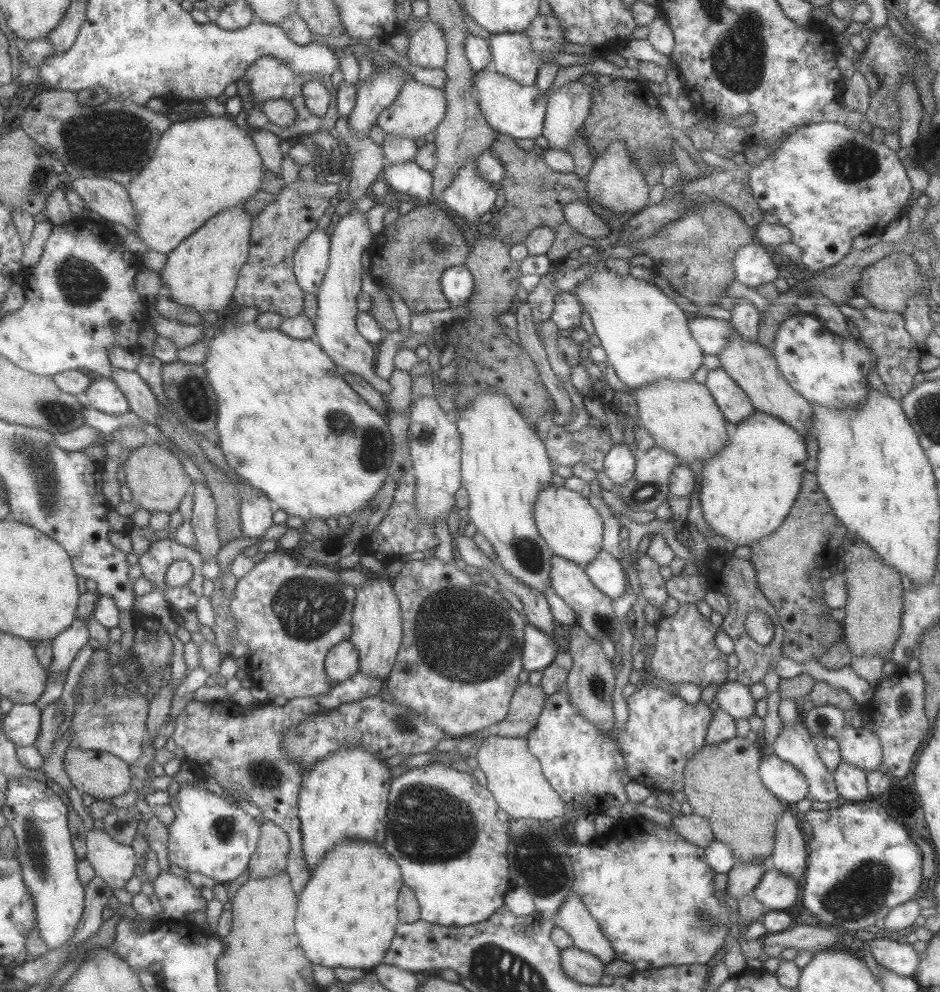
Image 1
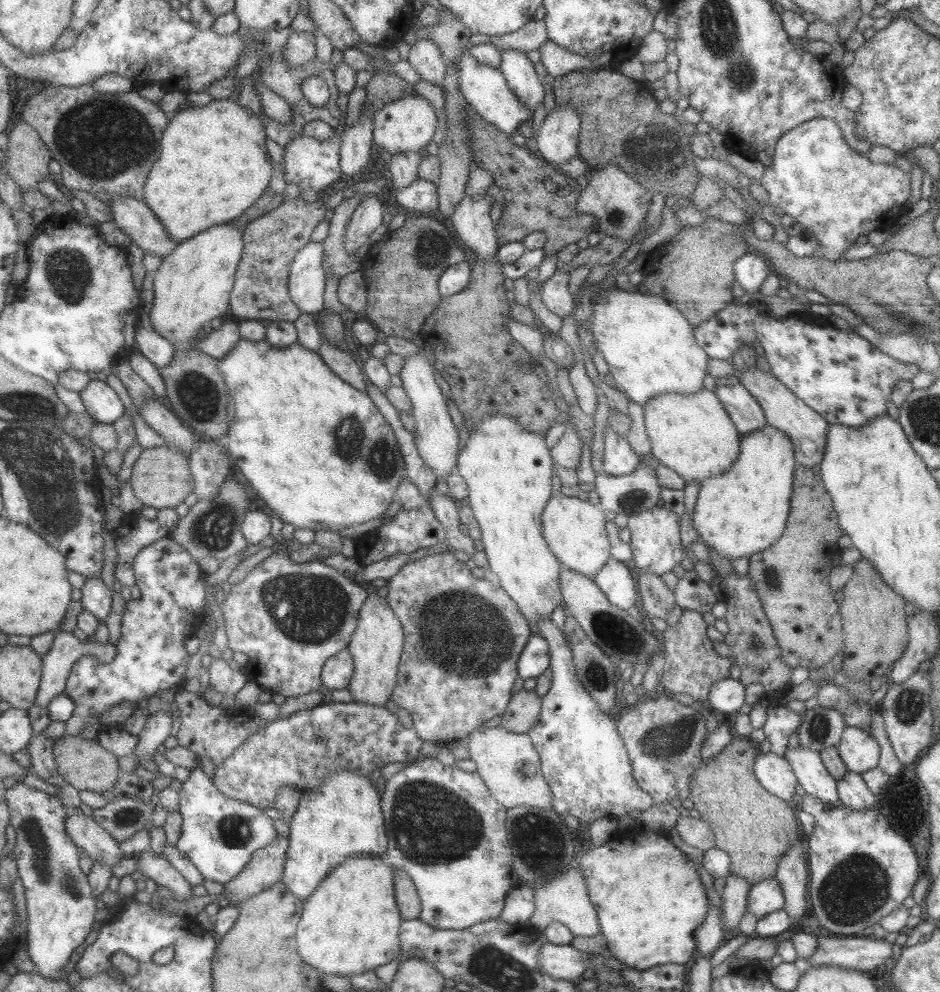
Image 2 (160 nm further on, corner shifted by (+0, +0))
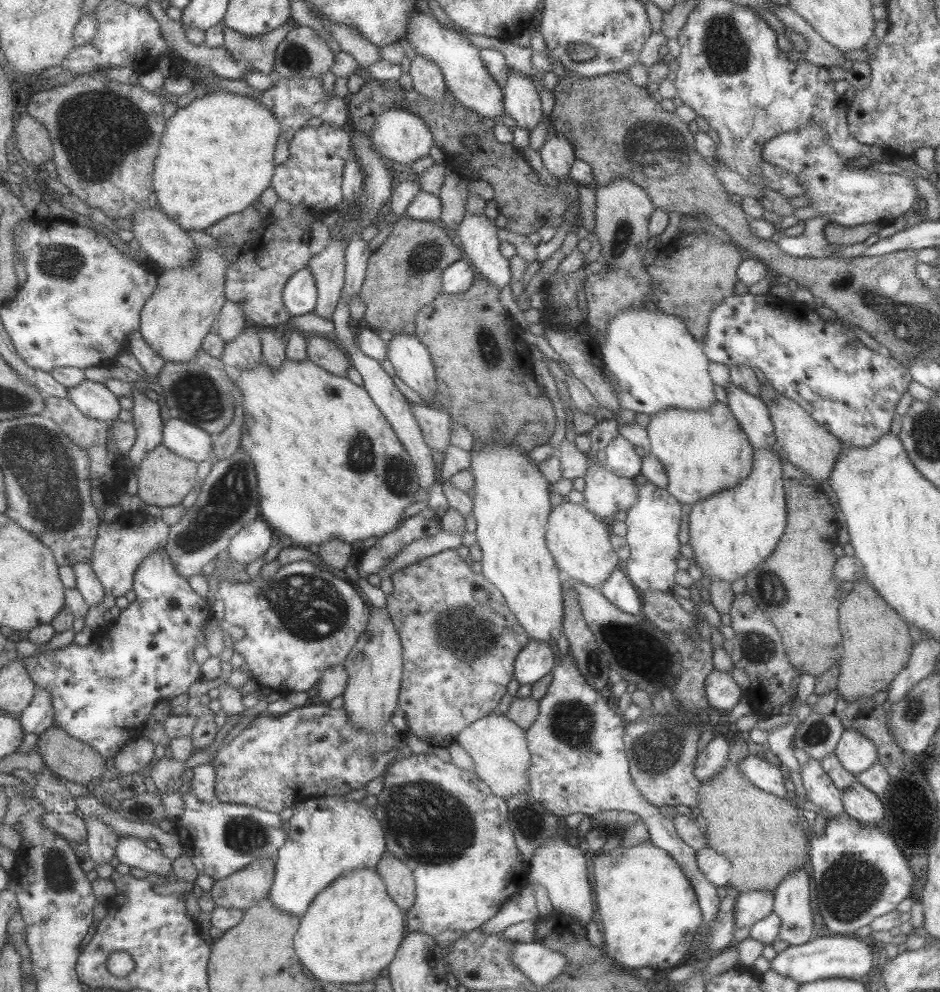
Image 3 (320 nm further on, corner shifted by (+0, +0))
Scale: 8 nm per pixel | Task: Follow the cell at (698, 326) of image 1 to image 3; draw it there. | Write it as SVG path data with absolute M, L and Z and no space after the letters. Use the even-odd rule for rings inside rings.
M769 292L725 297L709 316L702 352L710 362L759 369L775 391L797 403L824 429L836 436L845 446L871 446L890 430L901 395L912 382L910 371L883 350L869 350L856 339L851 330L829 318L819 317L812 306L782 300Z

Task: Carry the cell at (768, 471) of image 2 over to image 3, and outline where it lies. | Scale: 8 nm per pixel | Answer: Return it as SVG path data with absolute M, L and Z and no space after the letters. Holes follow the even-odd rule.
M770 448L754 450L751 457L751 473L733 488L722 490L692 504L687 515L688 544L691 546L692 562L701 569L701 574L709 580L735 582L750 570L759 566L774 550L786 527L786 502L782 483L781 461Z

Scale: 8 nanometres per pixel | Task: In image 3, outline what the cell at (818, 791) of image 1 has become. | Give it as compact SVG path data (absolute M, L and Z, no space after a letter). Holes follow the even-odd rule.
M810 758L806 765L800 768L800 775L807 801L822 808L828 819L844 814L842 791L837 790L831 779L823 772L820 761Z

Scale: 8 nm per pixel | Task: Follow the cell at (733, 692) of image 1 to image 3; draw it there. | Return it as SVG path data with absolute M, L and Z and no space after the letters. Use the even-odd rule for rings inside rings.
M713 669L704 680L704 691L709 706L726 714L735 706L745 691L739 687L729 672Z

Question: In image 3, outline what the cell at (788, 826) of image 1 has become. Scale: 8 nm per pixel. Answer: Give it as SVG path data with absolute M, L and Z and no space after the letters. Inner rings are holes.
M797 869L772 892L772 912L780 920L778 938L791 946L811 940L813 914L809 907L809 871Z

